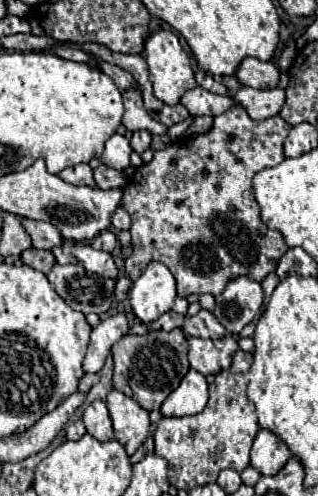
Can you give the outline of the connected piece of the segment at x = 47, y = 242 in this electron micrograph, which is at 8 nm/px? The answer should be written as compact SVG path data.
M22 218L22 226L30 234L32 246L38 248L38 250L50 250L50 248L54 248L56 244L62 242L62 236L60 236L60 232L58 232L58 228L54 224L40 222L40 220L24 220Z

